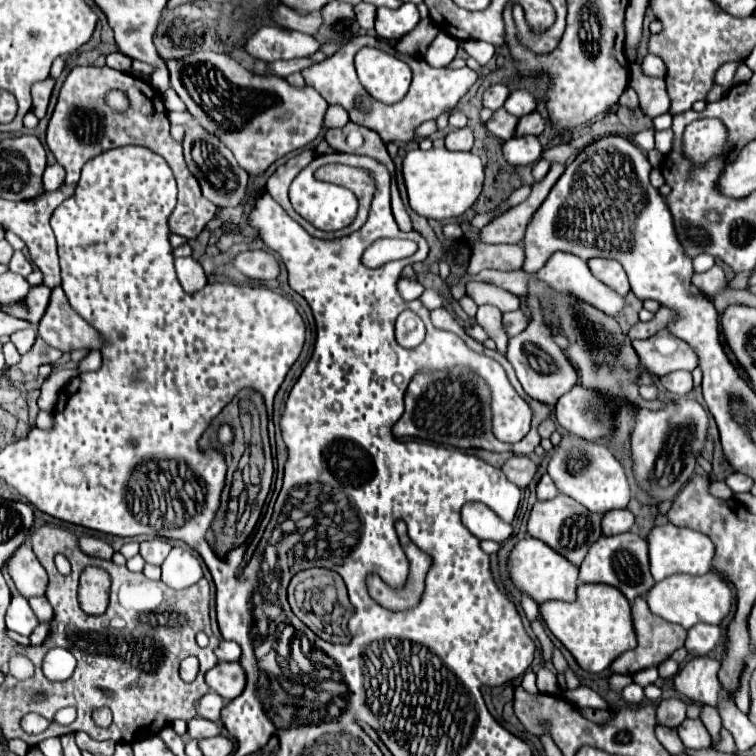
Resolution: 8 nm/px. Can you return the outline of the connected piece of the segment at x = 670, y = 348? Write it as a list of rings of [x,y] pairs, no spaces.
[[[660,331],[648,339],[634,339],[632,347],[640,363],[656,377],[672,371],[692,371],[698,365],[694,351],[670,331]]]

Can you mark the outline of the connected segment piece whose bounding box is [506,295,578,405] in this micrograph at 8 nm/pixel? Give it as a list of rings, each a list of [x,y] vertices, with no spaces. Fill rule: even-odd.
[[[526,295],[524,303],[530,309],[532,321],[530,321],[528,329],[522,331],[518,337],[510,337],[506,359],[514,367],[518,381],[522,383],[524,391],[532,399],[538,399],[538,401],[548,403],[548,405],[556,405],[558,397],[568,393],[578,383],[578,371],[572,367],[572,363],[564,355],[564,351],[554,343],[554,337],[552,337],[550,329],[544,323],[540,299],[534,297],[534,295]]]

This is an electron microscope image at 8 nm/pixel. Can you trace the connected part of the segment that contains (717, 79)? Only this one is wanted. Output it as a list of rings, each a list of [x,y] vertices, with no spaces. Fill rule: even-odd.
[[[726,63],[726,65],[722,65],[722,69],[718,69],[716,75],[714,75],[714,83],[724,85],[724,87],[732,87],[732,77],[734,77],[736,69],[738,69],[738,63]]]

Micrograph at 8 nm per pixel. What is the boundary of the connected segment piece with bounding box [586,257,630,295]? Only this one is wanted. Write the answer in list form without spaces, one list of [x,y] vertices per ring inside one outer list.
[[[594,257],[594,259],[588,259],[586,263],[588,263],[592,275],[594,275],[598,281],[602,281],[604,285],[608,285],[610,289],[614,289],[616,293],[626,295],[626,293],[630,291],[630,283],[628,283],[626,271],[624,271],[624,267],[622,267],[620,261]]]

